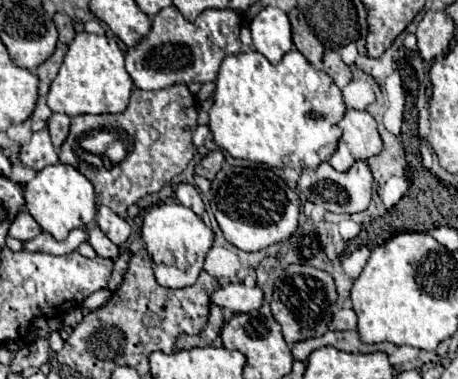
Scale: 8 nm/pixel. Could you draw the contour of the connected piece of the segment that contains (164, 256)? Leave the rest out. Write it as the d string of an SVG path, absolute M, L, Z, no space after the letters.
M158 204L152 206L144 216L142 226L144 248L152 258L152 270L156 282L164 288L186 288L192 286L202 272L206 252L214 242L214 232L208 228L200 216L182 204Z

